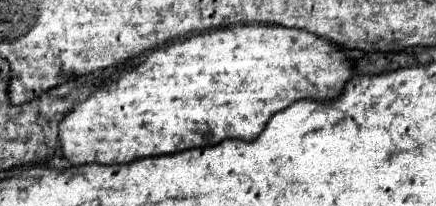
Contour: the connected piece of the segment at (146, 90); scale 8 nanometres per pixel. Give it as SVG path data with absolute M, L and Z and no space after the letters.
M241 25L241 27L231 27L231 29L209 31L209 33L203 33L203 35L193 35L189 39L175 41L175 43L171 43L167 47L161 47L161 49L153 51L143 63L139 63L131 71L121 71L115 79L107 81L95 93L91 93L85 101L81 101L77 107L67 111L67 115L63 115L63 119L59 123L61 153L71 165L83 165L83 163L121 165L121 163L131 163L131 161L137 161L137 159L143 159L143 157L179 153L179 151L185 151L185 149L205 147L205 145L217 145L223 139L251 141L263 131L263 127L269 121L269 117L273 113L285 109L289 103L293 103L297 99L303 99L303 97L333 99L335 95L339 95L343 85L351 79L351 69L353 69L351 59L345 57L337 45L333 45L331 41L321 39L321 37L309 33L309 31L301 31L301 29L287 29L287 27L279 27L279 25Z

